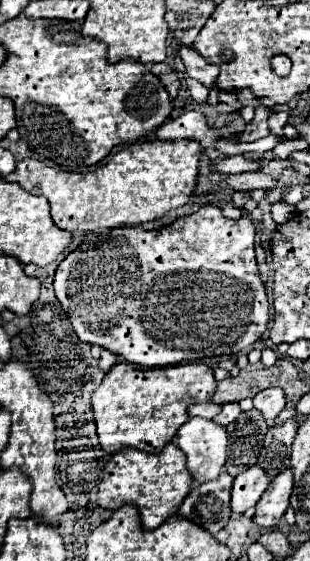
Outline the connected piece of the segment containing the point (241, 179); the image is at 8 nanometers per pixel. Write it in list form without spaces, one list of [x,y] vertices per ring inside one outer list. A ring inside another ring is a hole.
[[[245,171],[245,173],[233,173],[225,175],[223,179],[231,189],[235,191],[253,191],[253,189],[273,189],[279,187],[281,183],[273,181],[269,175],[261,171]]]

